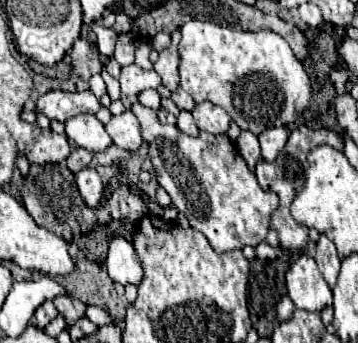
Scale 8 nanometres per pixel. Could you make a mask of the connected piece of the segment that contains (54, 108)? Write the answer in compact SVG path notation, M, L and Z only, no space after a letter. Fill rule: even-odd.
M52 90L40 96L36 102L36 110L28 112L24 118L28 122L36 122L36 116L44 114L50 120L66 122L78 114L96 114L98 110L100 110L100 102L90 90L78 92L78 94Z

